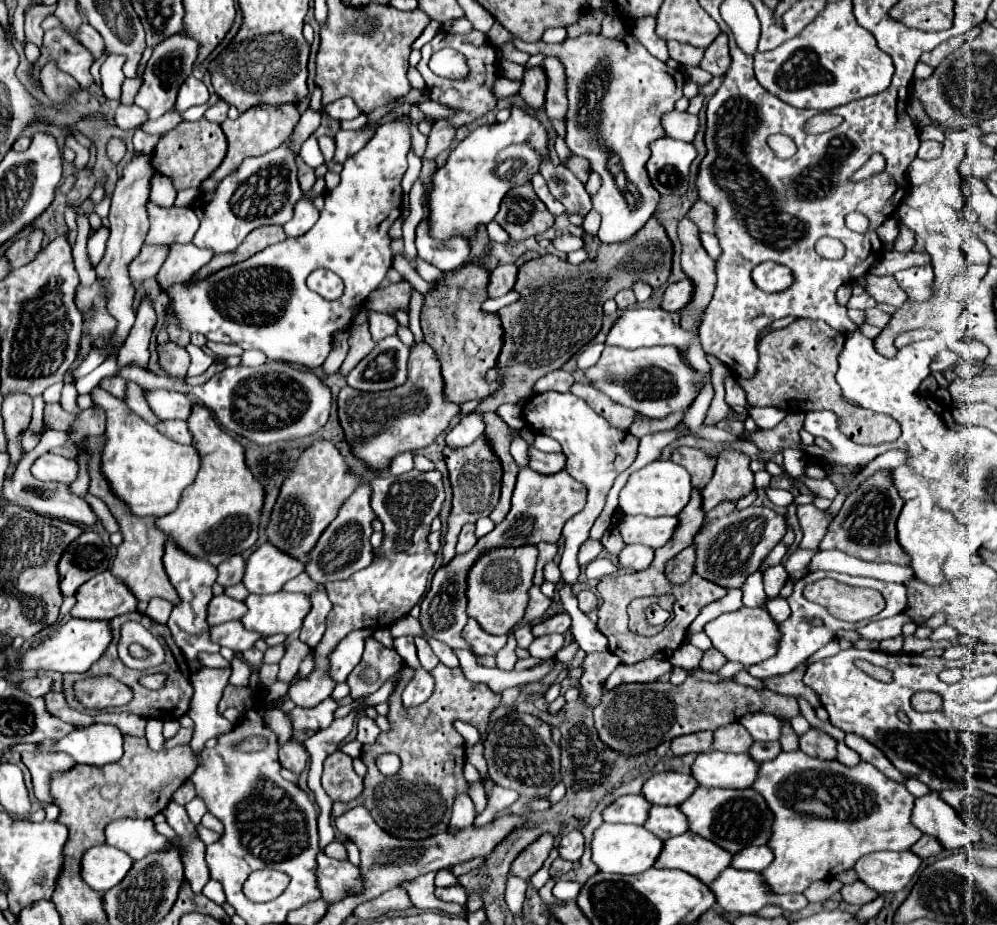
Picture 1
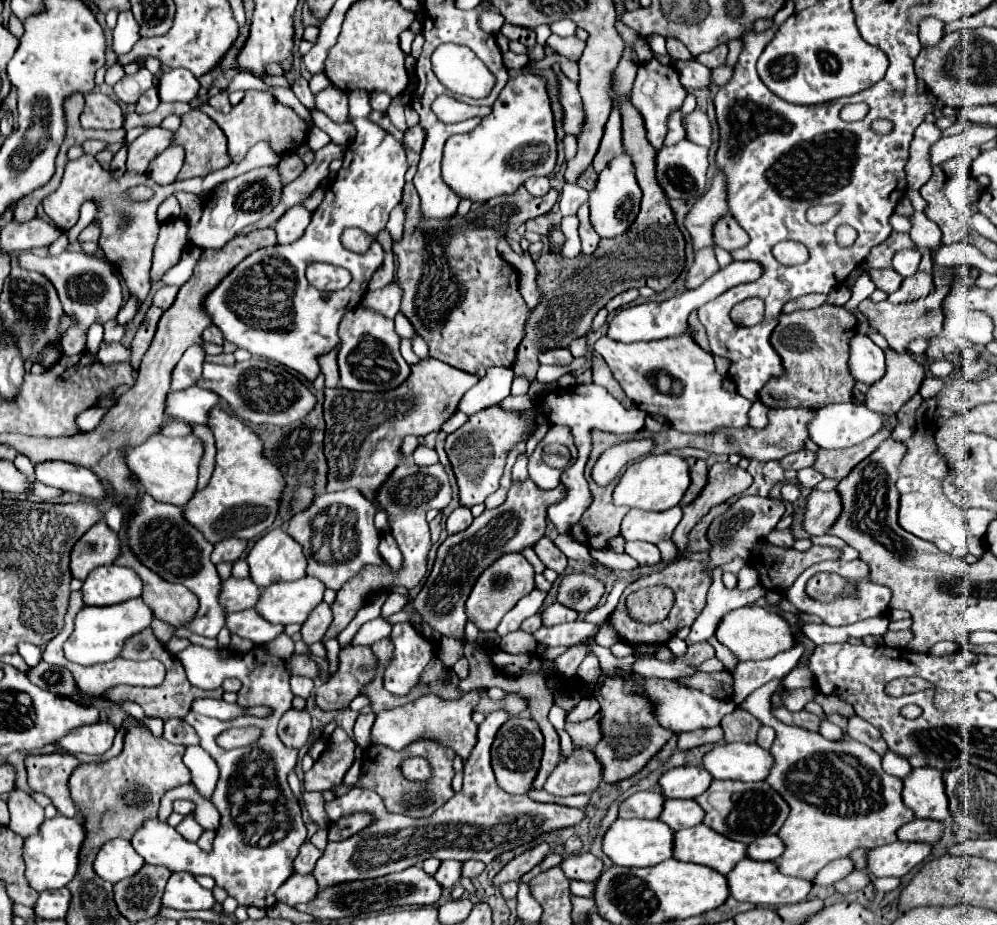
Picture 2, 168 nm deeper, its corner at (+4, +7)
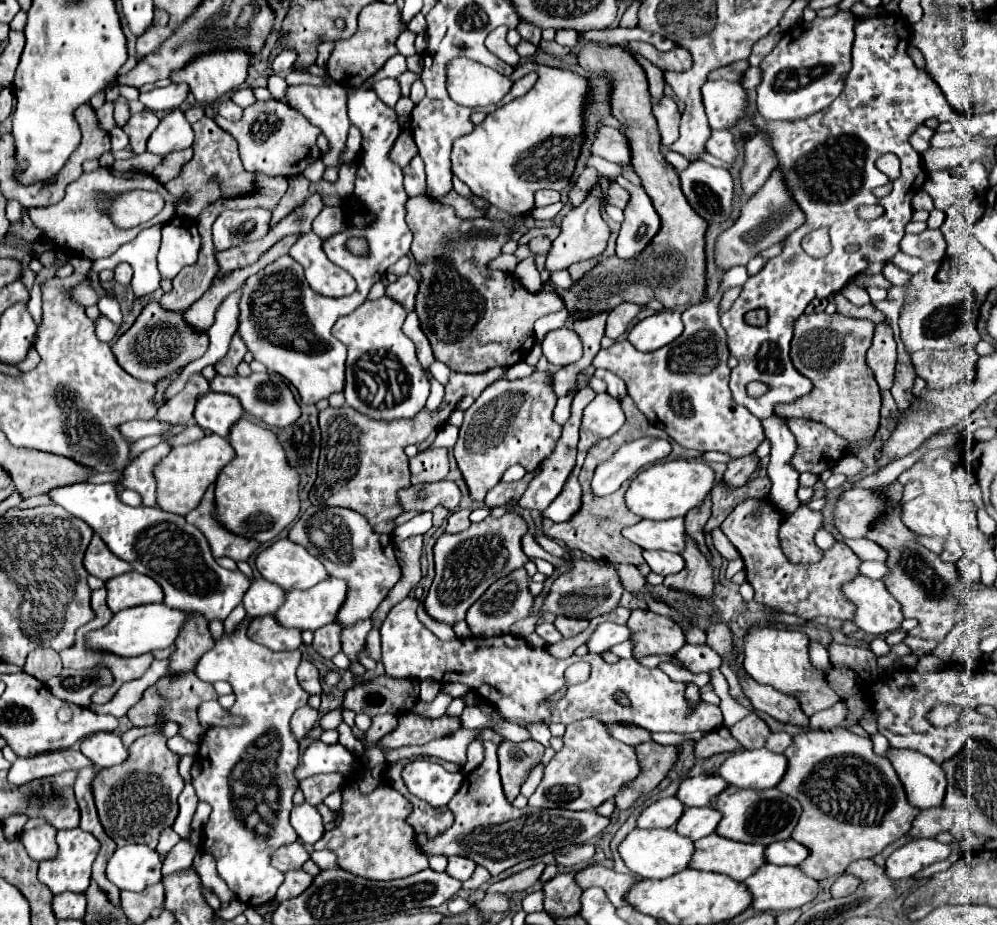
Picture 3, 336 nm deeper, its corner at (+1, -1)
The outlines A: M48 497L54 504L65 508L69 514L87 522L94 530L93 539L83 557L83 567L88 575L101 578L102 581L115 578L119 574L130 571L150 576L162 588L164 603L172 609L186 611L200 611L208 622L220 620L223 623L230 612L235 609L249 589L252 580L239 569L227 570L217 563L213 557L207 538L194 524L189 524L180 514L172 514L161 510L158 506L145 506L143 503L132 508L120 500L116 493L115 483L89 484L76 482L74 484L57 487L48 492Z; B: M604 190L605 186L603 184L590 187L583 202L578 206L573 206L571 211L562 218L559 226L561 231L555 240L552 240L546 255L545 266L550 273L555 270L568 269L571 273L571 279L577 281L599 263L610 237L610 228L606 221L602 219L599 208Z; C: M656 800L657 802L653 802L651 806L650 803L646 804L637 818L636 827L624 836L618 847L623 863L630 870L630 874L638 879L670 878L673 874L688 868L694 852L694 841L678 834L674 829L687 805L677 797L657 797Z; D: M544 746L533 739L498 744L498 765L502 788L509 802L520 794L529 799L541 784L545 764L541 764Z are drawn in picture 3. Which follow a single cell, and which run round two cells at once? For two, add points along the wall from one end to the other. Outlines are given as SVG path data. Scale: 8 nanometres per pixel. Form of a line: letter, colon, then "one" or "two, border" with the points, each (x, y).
A: two, border (94, 534), (96, 533), (133, 570)
B: two, border (599, 257), (595, 256), (578, 261), (573, 263), (568, 269)
C: two, border (636, 827), (655, 827), (673, 828)
D: two, border (540, 763), (528, 774), (521, 784), (520, 792)

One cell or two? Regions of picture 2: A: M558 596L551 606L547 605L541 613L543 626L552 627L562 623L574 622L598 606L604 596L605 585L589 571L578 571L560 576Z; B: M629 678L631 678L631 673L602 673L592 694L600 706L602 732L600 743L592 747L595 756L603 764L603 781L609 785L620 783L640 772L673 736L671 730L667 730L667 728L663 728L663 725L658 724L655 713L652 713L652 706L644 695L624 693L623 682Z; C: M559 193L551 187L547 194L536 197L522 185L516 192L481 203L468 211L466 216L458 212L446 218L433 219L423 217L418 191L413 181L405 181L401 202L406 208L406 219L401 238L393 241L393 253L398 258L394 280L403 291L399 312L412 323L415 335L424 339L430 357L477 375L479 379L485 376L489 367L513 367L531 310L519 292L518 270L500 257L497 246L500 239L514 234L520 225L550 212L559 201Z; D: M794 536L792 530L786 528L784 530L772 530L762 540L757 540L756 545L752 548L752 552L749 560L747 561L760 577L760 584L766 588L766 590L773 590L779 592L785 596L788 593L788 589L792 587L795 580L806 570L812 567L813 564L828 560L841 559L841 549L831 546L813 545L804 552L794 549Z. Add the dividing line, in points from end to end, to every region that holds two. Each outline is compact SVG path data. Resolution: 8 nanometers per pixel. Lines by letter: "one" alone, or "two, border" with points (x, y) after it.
A: two, border (557, 602), (571, 607), (580, 615)
B: one
C: one
D: two, border (765, 536), (772, 543), (792, 547)

